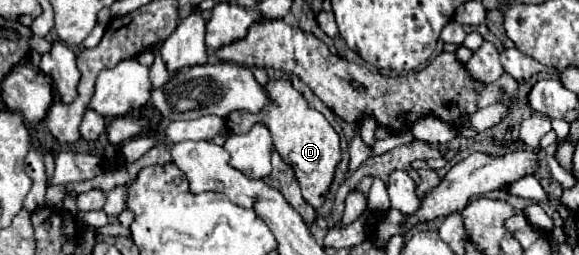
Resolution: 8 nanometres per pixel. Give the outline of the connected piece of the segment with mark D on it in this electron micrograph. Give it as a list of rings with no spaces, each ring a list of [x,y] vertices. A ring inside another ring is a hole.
[[[269,79],[265,85],[265,91],[271,99],[259,113],[249,111],[231,111],[225,119],[227,129],[231,133],[247,133],[255,123],[267,125],[273,137],[275,149],[281,153],[285,161],[289,161],[295,169],[297,181],[301,185],[303,197],[307,203],[311,203],[315,209],[323,205],[323,195],[329,189],[335,167],[341,161],[341,149],[339,149],[339,135],[329,125],[329,121],[315,109],[309,107],[305,97],[291,85],[287,79]]]

